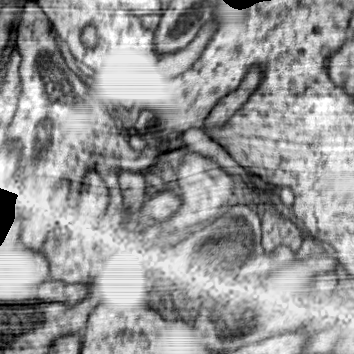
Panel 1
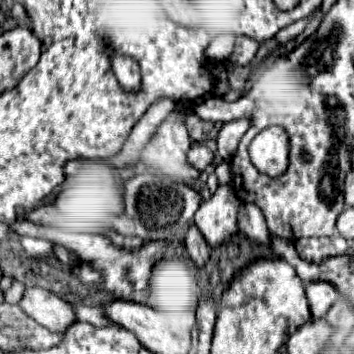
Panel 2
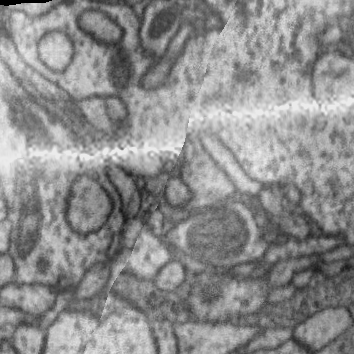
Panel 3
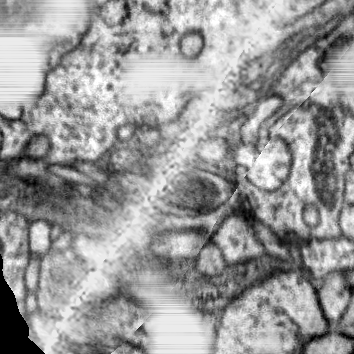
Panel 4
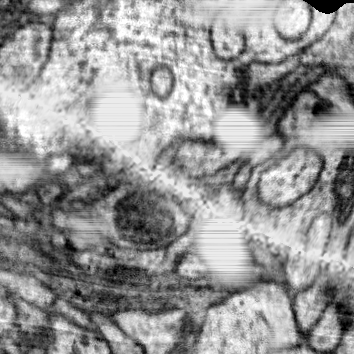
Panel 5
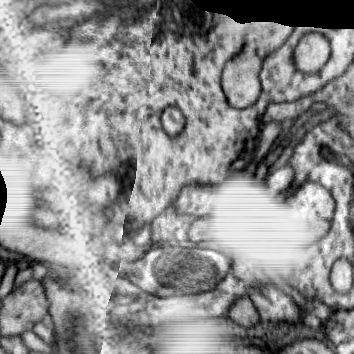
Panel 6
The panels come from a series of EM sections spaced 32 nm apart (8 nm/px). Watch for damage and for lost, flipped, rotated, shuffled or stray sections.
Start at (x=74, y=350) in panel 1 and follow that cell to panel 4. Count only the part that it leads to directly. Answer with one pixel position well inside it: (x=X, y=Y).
(x=332, y=295)

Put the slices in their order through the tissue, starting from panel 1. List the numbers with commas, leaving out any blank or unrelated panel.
1, 2, 3, 4, 5, 6

